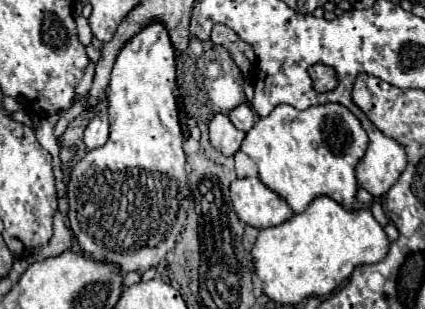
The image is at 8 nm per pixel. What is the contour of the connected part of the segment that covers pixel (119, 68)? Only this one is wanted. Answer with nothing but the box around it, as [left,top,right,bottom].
[67,21,187,273]

